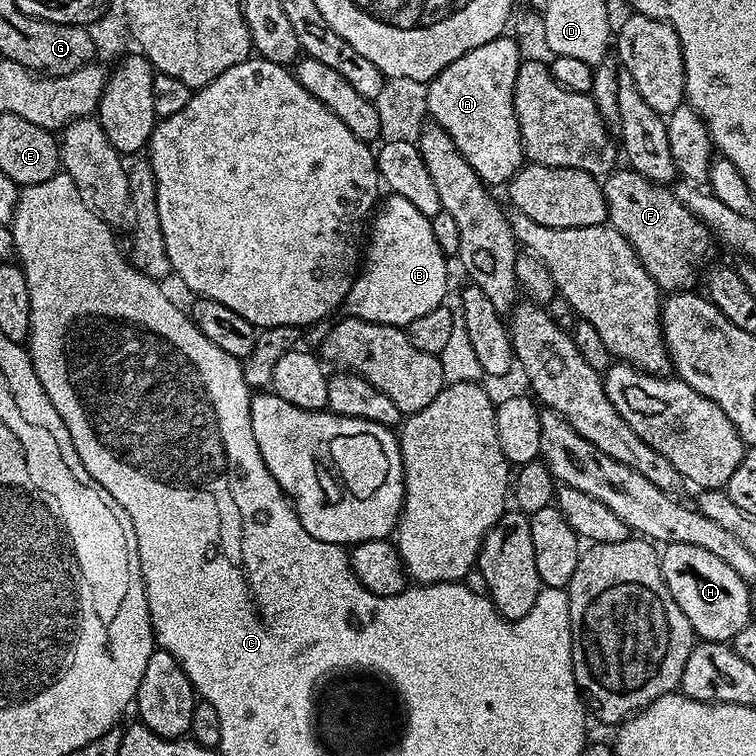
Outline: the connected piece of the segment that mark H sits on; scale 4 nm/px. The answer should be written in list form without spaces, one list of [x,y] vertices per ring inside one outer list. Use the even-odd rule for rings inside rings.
[[[670,544],[660,552],[660,565],[674,602],[678,602],[693,633],[701,641],[731,642],[738,630],[742,630],[742,626],[753,619],[754,609],[750,606],[749,585],[738,578],[738,574],[734,574],[734,570],[730,570],[730,566],[722,562],[722,558],[710,554],[710,550],[685,544]]]

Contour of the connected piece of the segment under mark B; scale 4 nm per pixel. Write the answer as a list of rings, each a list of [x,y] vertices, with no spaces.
[[[393,194],[388,198],[371,217],[366,255],[348,292],[346,312],[348,316],[357,316],[366,322],[406,326],[414,322],[414,318],[445,303],[450,260],[434,238],[431,219],[407,198]]]

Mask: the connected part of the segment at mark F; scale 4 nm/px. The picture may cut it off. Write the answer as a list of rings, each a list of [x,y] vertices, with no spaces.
[[[613,170],[603,177],[602,187],[608,203],[608,224],[617,228],[642,262],[644,269],[665,293],[692,290],[696,279],[705,271],[704,263],[712,252],[714,237],[672,193],[671,187],[656,184],[631,170]]]

